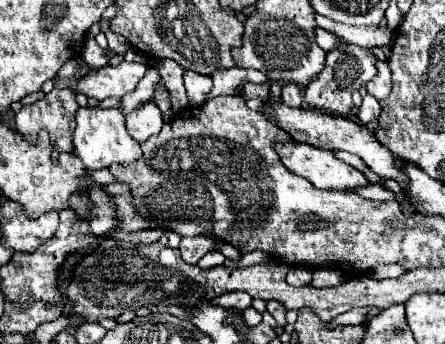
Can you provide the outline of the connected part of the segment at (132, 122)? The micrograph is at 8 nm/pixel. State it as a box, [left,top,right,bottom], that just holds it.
[126,101,164,143]

